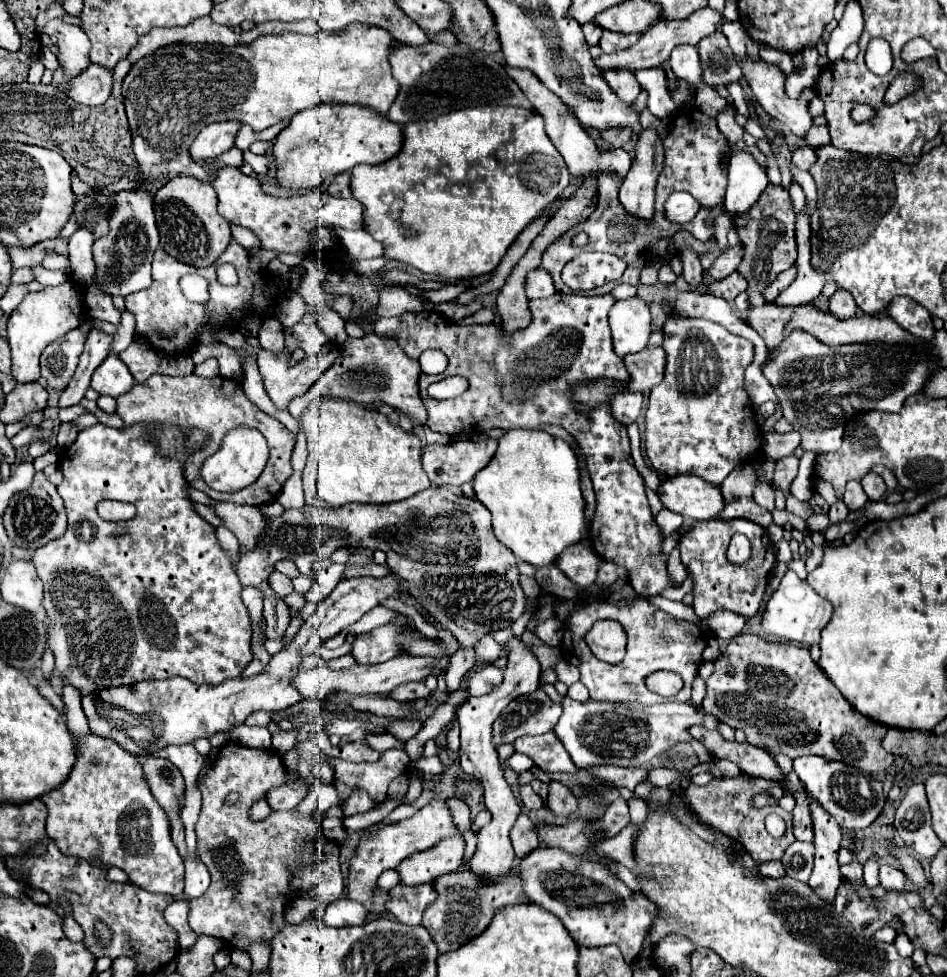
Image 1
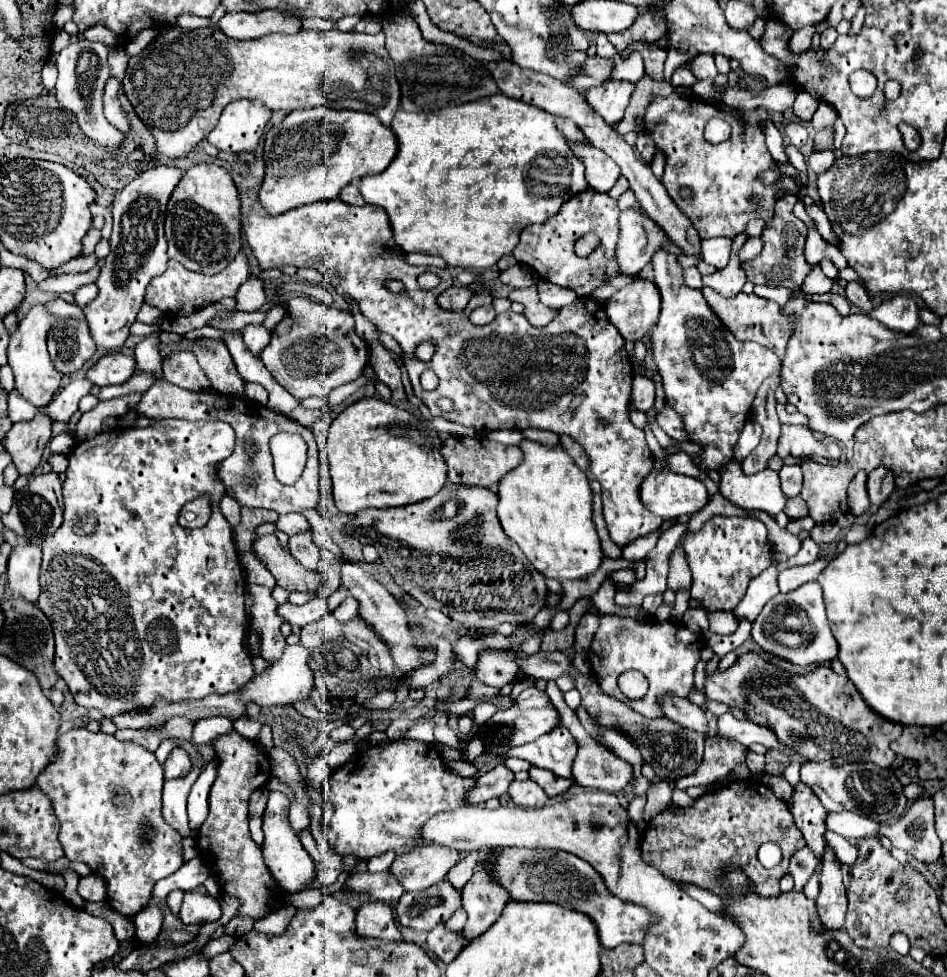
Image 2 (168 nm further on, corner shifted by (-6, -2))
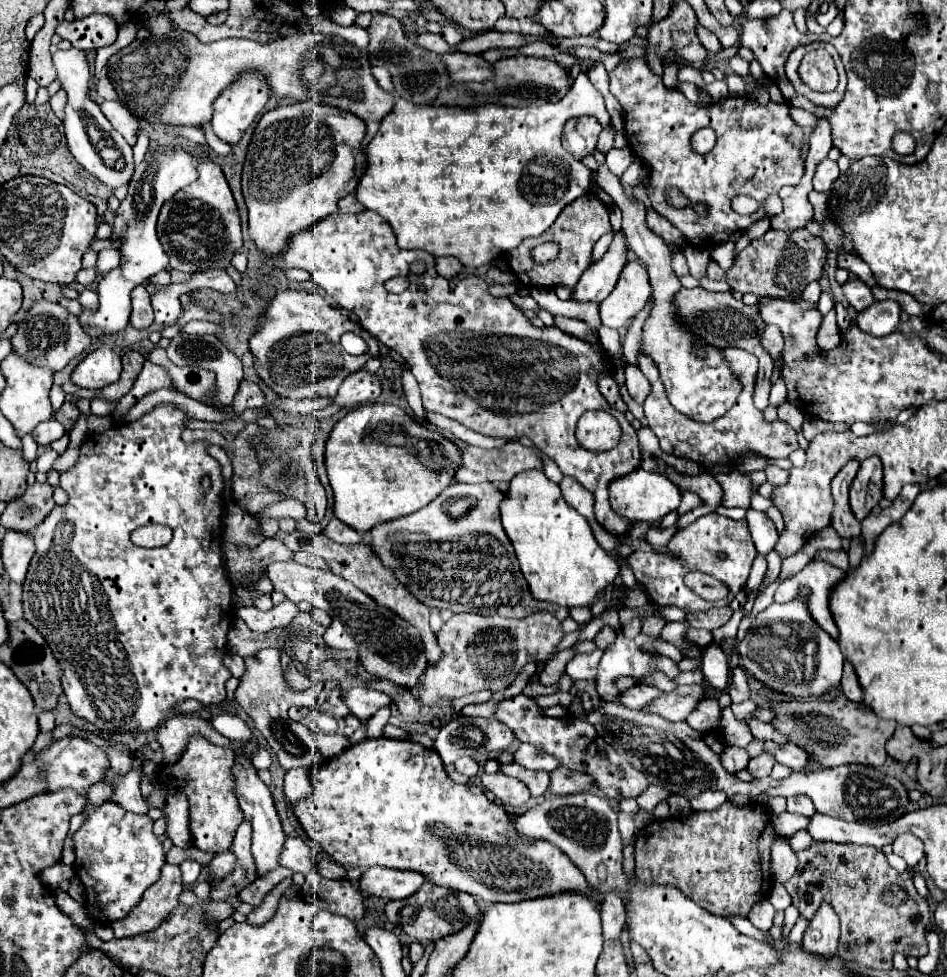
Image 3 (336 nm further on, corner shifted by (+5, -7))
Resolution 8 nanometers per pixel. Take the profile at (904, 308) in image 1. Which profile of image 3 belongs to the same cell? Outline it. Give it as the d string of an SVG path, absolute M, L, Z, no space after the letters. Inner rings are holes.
M895 300L873 302L863 312L857 314L855 324L859 324L859 328L871 336L887 336L897 330L899 314L901 306Z

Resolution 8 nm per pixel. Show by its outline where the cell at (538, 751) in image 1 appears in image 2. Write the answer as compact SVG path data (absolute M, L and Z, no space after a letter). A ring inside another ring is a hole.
M558 725L554 731L542 735L542 739L536 739L534 743L512 747L504 755L504 759L510 759L510 757L526 759L534 767L552 771L554 775L564 777L564 779L572 779L570 767L574 763L576 749L578 747L572 733L566 727Z

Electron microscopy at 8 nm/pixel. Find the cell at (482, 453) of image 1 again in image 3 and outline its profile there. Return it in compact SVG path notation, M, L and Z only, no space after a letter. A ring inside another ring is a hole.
M507 442L503 448L495 450L483 450L477 446L467 446L463 450L463 466L457 470L455 480L457 482L491 482L491 484L507 484L511 478L523 470L543 470L543 452L537 450L535 446L523 446L519 442Z

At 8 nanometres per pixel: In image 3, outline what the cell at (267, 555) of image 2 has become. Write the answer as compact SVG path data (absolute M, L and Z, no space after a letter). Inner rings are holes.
M273 562L267 568L267 576L271 578L275 590L281 590L291 602L299 604L305 600L313 608L325 610L333 618L333 632L325 632L323 636L325 644L339 650L355 650L367 674L389 678L403 688L413 688L419 682L427 668L427 662L421 658L423 640L419 630L409 626L405 620L399 620L395 612L375 604L371 596L331 570L309 568L297 562Z

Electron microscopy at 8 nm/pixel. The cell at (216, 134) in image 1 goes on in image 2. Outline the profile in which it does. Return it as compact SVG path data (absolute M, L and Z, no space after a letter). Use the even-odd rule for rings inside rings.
M234 101L222 111L218 125L208 135L208 143L228 153L254 151L268 119L270 111L260 101Z

